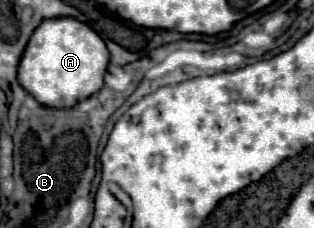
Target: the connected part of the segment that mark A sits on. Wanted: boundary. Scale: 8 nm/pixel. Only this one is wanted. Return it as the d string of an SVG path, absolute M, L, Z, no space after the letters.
M73 18L49 22L43 20L35 28L27 44L27 50L23 52L17 80L43 106L55 108L55 104L47 104L47 96L61 96L67 98L67 104L63 108L73 108L77 102L83 102L85 98L101 90L107 64L109 64L109 50L93 28Z

